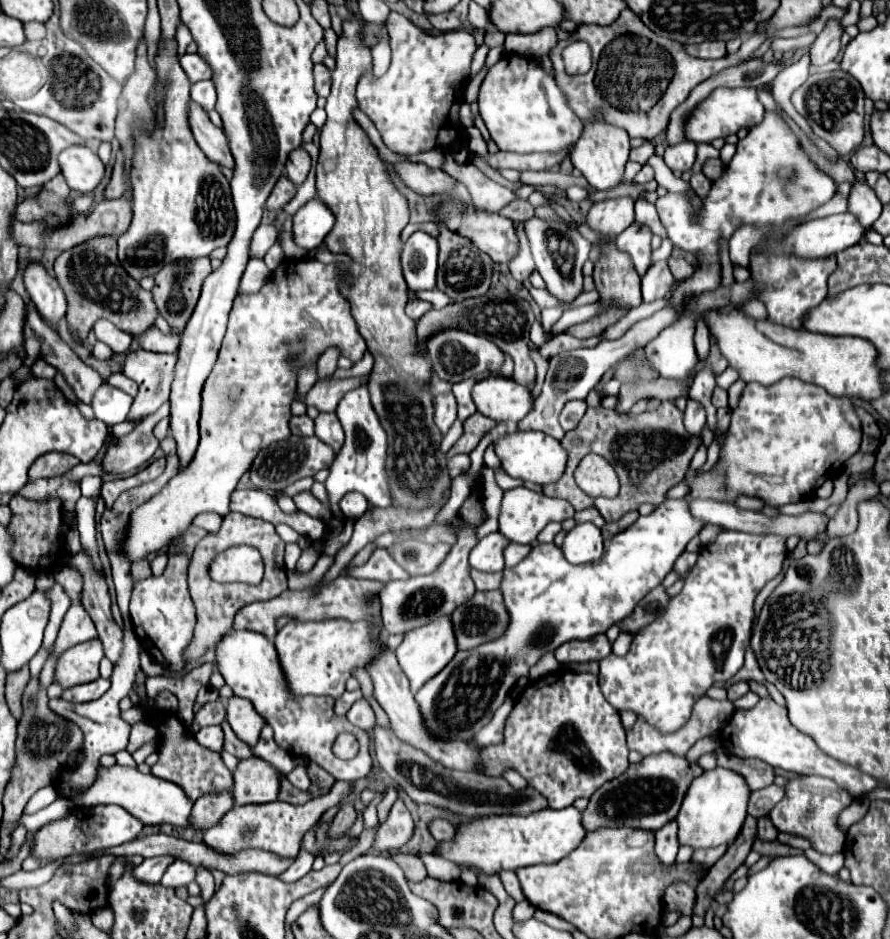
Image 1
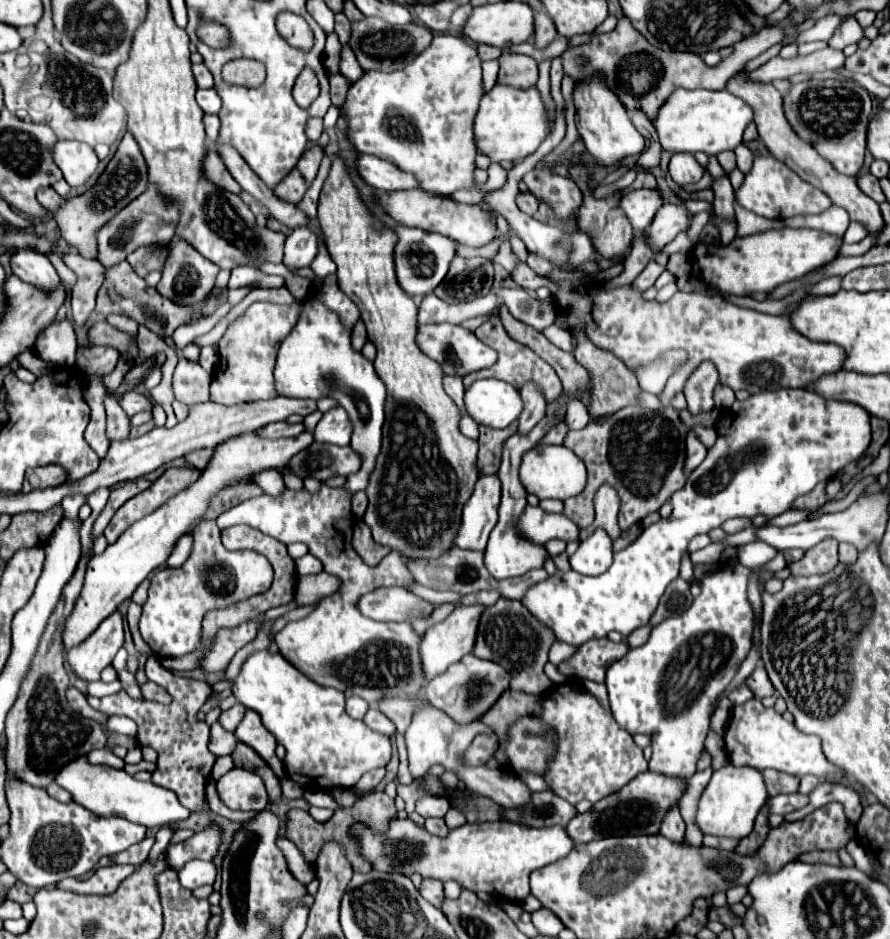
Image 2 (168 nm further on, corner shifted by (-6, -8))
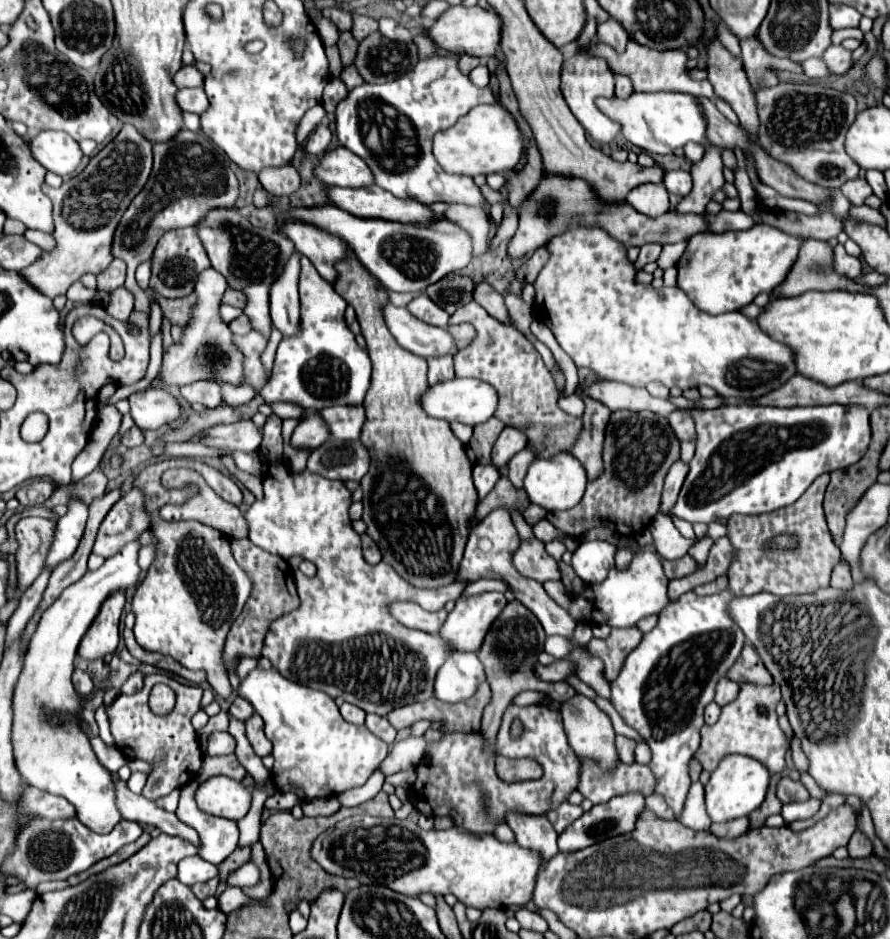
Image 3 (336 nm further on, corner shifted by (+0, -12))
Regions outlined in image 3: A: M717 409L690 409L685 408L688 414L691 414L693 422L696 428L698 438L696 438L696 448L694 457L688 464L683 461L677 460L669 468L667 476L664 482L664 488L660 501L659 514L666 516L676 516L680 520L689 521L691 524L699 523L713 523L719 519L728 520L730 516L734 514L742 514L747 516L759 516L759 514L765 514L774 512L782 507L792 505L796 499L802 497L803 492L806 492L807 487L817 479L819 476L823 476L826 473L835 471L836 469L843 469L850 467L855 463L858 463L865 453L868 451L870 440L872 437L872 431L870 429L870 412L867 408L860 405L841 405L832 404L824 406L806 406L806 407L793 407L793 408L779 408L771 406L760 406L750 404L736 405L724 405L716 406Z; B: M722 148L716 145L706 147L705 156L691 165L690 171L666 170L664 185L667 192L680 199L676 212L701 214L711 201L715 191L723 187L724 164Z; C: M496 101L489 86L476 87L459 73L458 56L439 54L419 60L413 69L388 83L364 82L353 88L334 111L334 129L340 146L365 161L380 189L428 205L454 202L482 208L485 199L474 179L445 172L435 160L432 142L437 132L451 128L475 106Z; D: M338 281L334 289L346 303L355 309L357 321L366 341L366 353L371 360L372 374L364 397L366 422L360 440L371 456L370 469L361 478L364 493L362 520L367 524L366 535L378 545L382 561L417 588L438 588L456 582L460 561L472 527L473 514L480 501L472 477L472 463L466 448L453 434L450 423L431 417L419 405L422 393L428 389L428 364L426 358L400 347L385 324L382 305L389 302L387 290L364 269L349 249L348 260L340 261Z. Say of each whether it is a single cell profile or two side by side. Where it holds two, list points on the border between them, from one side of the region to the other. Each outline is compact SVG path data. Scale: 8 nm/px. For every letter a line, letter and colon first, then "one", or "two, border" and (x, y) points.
A: two, border (688, 464), (688, 470), (680, 486), (677, 500), (669, 511), (671, 514)
B: two, border (690, 171), (692, 187), (687, 194), (679, 198)
C: one
D: one

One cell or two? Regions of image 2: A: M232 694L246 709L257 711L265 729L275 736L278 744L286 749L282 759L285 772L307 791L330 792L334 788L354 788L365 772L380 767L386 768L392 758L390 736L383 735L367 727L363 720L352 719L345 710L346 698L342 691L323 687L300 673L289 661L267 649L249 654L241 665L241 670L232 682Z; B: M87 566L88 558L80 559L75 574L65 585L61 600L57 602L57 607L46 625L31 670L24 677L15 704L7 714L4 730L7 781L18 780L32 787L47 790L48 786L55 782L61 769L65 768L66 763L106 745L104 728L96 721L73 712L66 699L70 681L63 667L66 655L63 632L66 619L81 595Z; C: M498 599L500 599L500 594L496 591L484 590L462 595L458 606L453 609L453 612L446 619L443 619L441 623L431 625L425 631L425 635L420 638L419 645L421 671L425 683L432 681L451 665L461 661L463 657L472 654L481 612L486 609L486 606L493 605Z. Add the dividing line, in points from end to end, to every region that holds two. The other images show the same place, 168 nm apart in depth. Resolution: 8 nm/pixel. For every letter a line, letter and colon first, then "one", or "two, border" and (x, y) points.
A: one
B: one
C: two, border (458, 605), (483, 604), (485, 606)

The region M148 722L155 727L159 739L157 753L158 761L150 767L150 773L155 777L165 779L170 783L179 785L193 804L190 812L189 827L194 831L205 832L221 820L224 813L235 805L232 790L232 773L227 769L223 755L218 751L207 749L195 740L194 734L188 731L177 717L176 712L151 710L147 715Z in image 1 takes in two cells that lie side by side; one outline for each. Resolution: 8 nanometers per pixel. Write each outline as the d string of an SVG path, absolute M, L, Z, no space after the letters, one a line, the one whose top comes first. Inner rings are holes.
M151 710L147 715L148 722L155 727L159 739L157 753L158 761L150 767L150 773L155 777L165 779L170 783L179 785L188 797L188 801L196 803L207 794L221 794L232 790L232 773L227 769L223 755L218 751L207 749L195 740L194 734L188 731L177 717L176 712Z
M230 791L217 794L207 794L193 804L190 812L189 827L194 831L205 832L221 820L224 813L235 805Z

